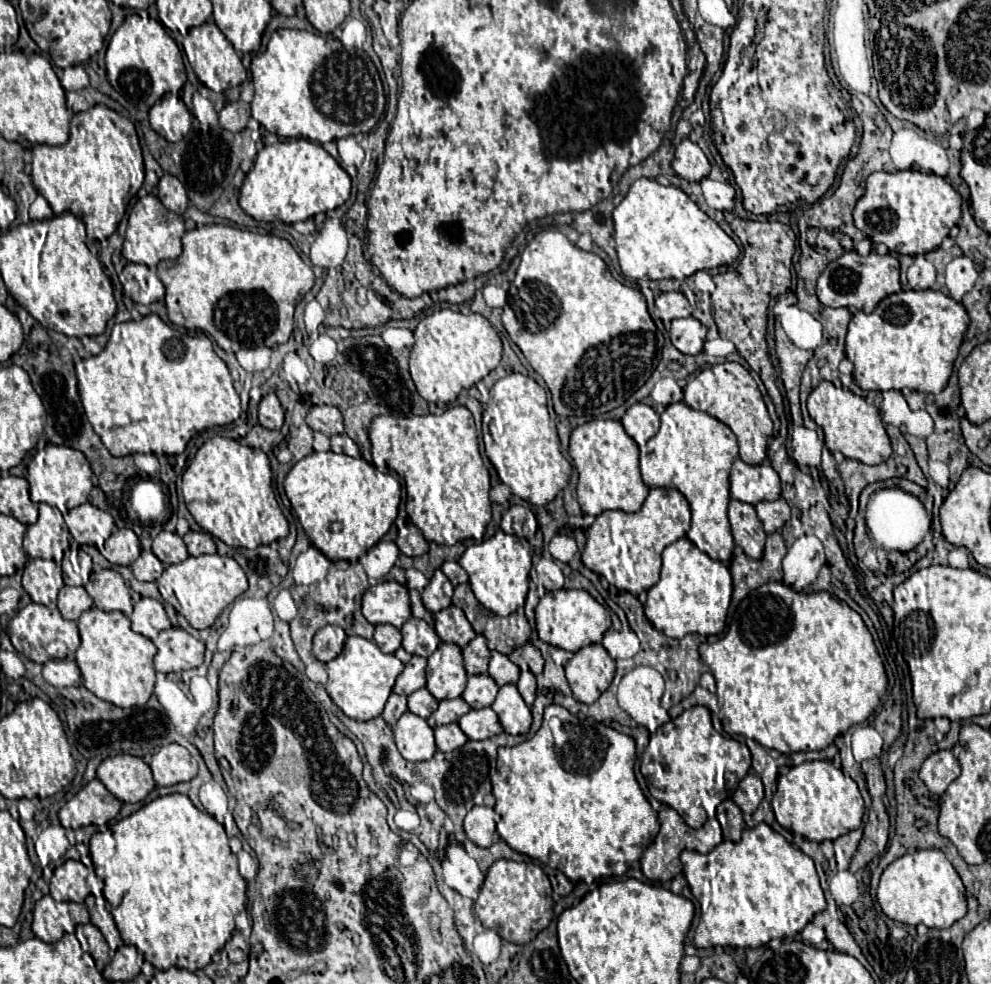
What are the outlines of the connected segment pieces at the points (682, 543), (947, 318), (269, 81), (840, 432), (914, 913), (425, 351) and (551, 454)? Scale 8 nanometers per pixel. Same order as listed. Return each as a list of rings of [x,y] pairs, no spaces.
[[[680,538],[662,552],[660,580],[648,590],[644,604],[648,620],[668,638],[686,634],[720,634],[731,602],[733,581],[730,569],[700,552],[688,538]]]
[[[900,290],[900,292],[890,294],[890,296],[886,296],[884,300],[880,300],[878,306],[874,308],[874,312],[870,312],[870,314],[866,314],[866,312],[856,312],[856,314],[852,316],[850,324],[848,324],[848,334],[846,334],[846,358],[854,364],[854,372],[852,372],[852,374],[854,374],[856,384],[858,384],[862,390],[880,390],[880,392],[882,392],[882,390],[902,390],[902,388],[910,388],[910,390],[926,392],[926,394],[928,394],[928,392],[930,392],[930,394],[942,392],[942,390],[946,388],[946,384],[948,384],[948,378],[950,378],[952,370],[954,370],[954,362],[956,362],[956,356],[958,356],[958,348],[960,348],[960,344],[962,344],[962,338],[964,338],[964,332],[966,332],[968,324],[970,324],[970,316],[968,316],[966,308],[964,308],[960,302],[952,300],[950,296],[946,296],[946,294],[938,292],[938,290]]]
[[[280,28],[272,34],[266,50],[252,58],[250,74],[254,84],[254,100],[250,102],[252,118],[280,138],[308,138],[324,144],[344,136],[360,136],[370,132],[384,114],[386,96],[376,66],[364,52],[344,48],[334,36]]]
[[[820,382],[810,398],[808,398],[808,412],[818,426],[822,426],[826,436],[826,446],[830,452],[842,452],[846,458],[864,462],[864,464],[882,464],[890,458],[892,446],[890,438],[884,430],[880,412],[874,404],[866,402],[862,396],[856,396],[850,390],[836,388],[832,382]]]
[[[936,848],[916,850],[894,860],[882,872],[878,884],[878,904],[888,918],[912,926],[926,924],[928,928],[950,928],[966,916],[964,884],[948,858]]]
[[[438,310],[416,326],[414,338],[410,374],[418,394],[428,402],[454,402],[460,390],[474,386],[502,360],[502,340],[482,314]]]
[[[512,372],[494,384],[494,388],[490,390],[490,402],[486,404],[486,410],[484,410],[482,434],[484,434],[486,456],[490,458],[492,466],[496,468],[500,480],[512,488],[512,494],[520,496],[522,500],[526,500],[530,504],[544,506],[544,504],[552,502],[554,496],[562,488],[566,488],[570,474],[572,474],[572,466],[560,452],[556,424],[550,420],[550,414],[546,408],[546,392],[530,376]]]

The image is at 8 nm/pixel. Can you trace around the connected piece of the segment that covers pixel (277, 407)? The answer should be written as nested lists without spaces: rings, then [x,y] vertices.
[[[274,392],[262,396],[260,410],[258,410],[258,422],[268,430],[280,430],[284,424],[284,408]]]

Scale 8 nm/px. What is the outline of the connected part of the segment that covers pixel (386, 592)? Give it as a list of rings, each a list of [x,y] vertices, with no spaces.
[[[394,580],[370,586],[362,598],[362,614],[374,626],[390,624],[402,628],[402,624],[412,616],[406,586]]]

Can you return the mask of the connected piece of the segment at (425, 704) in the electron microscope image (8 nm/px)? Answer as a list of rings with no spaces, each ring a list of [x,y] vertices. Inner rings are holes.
[[[420,688],[408,696],[408,710],[418,714],[420,718],[428,718],[436,708],[438,700],[426,688]]]

